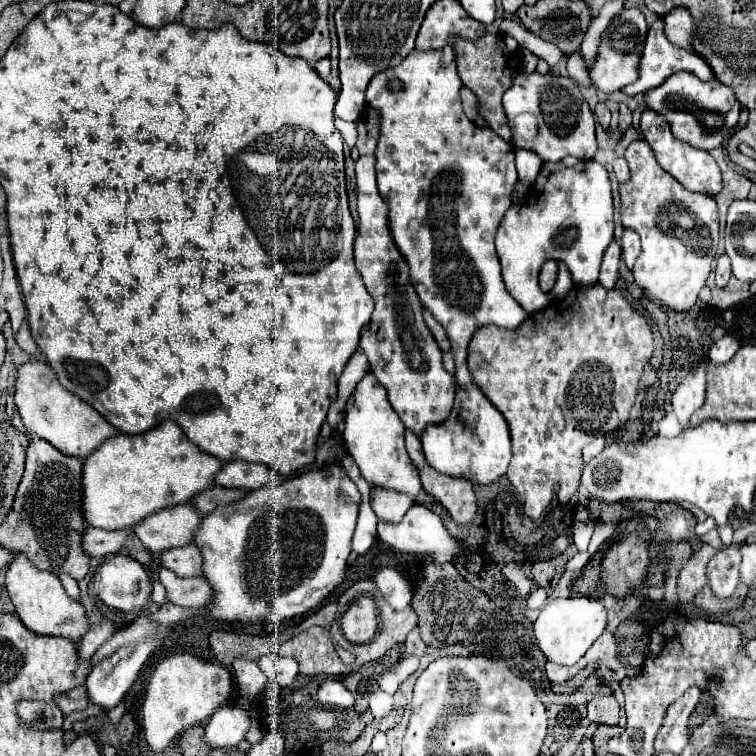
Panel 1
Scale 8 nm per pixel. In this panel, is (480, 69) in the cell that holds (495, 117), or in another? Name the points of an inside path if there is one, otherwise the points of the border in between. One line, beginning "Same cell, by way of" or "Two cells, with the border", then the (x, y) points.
Same cell, by way of (482, 96)

